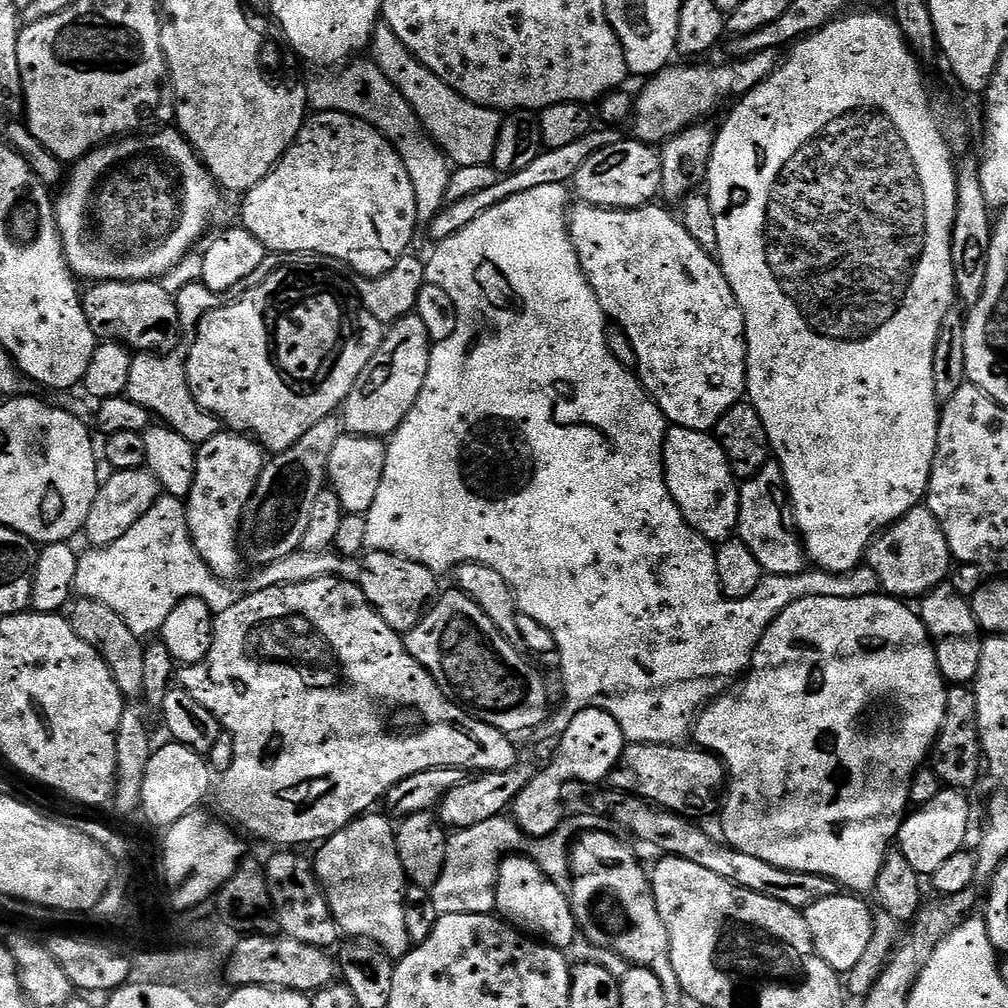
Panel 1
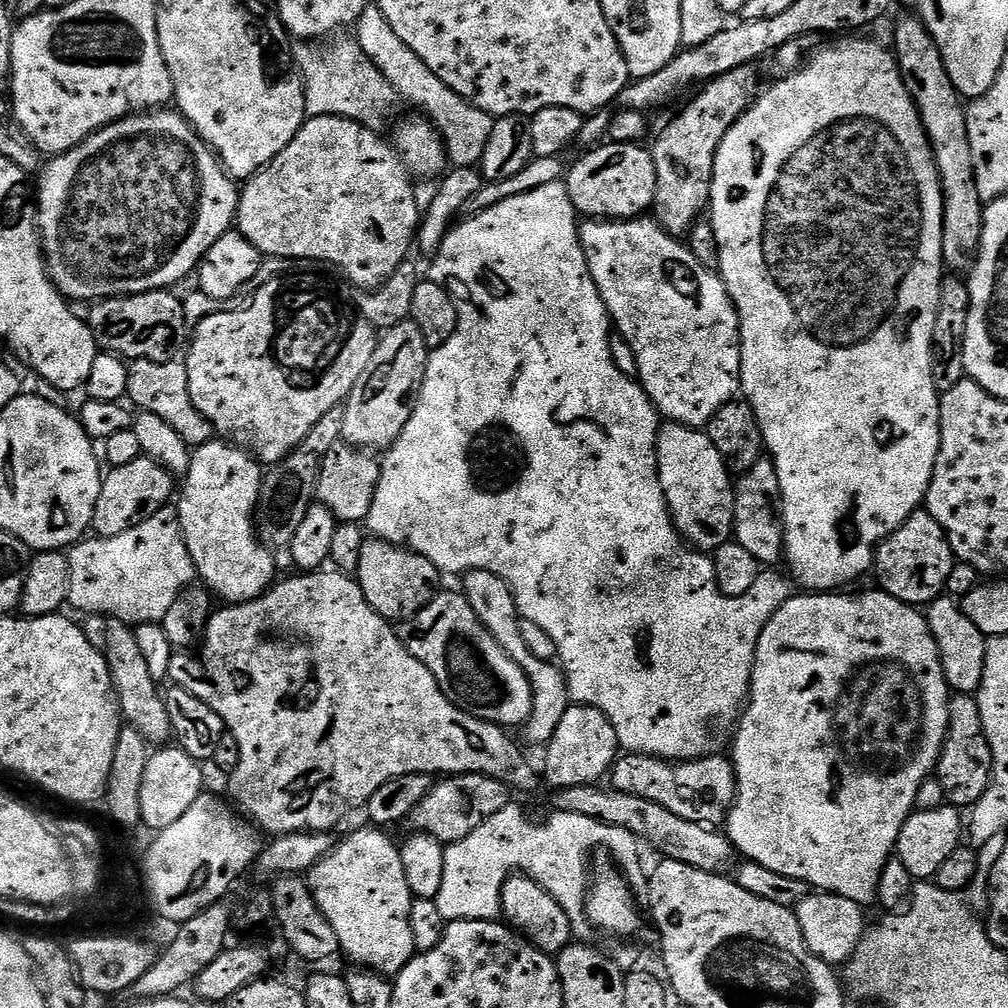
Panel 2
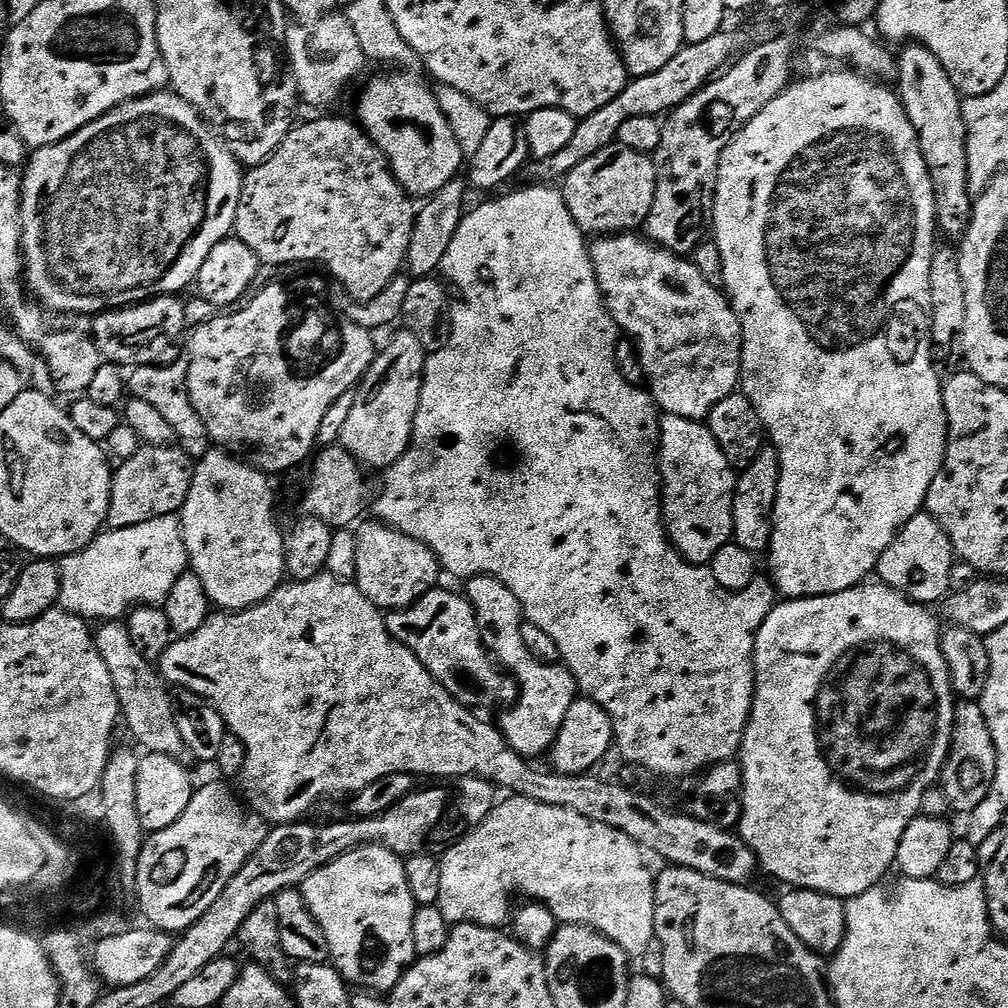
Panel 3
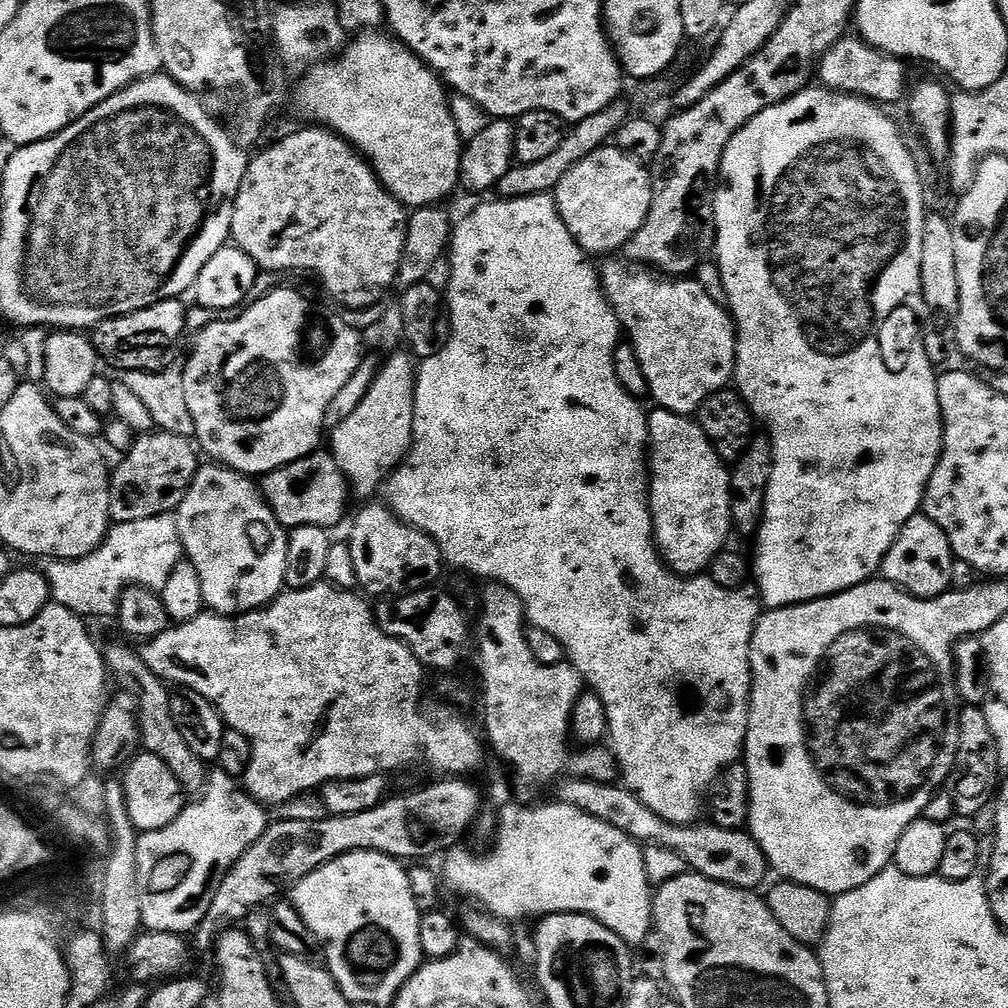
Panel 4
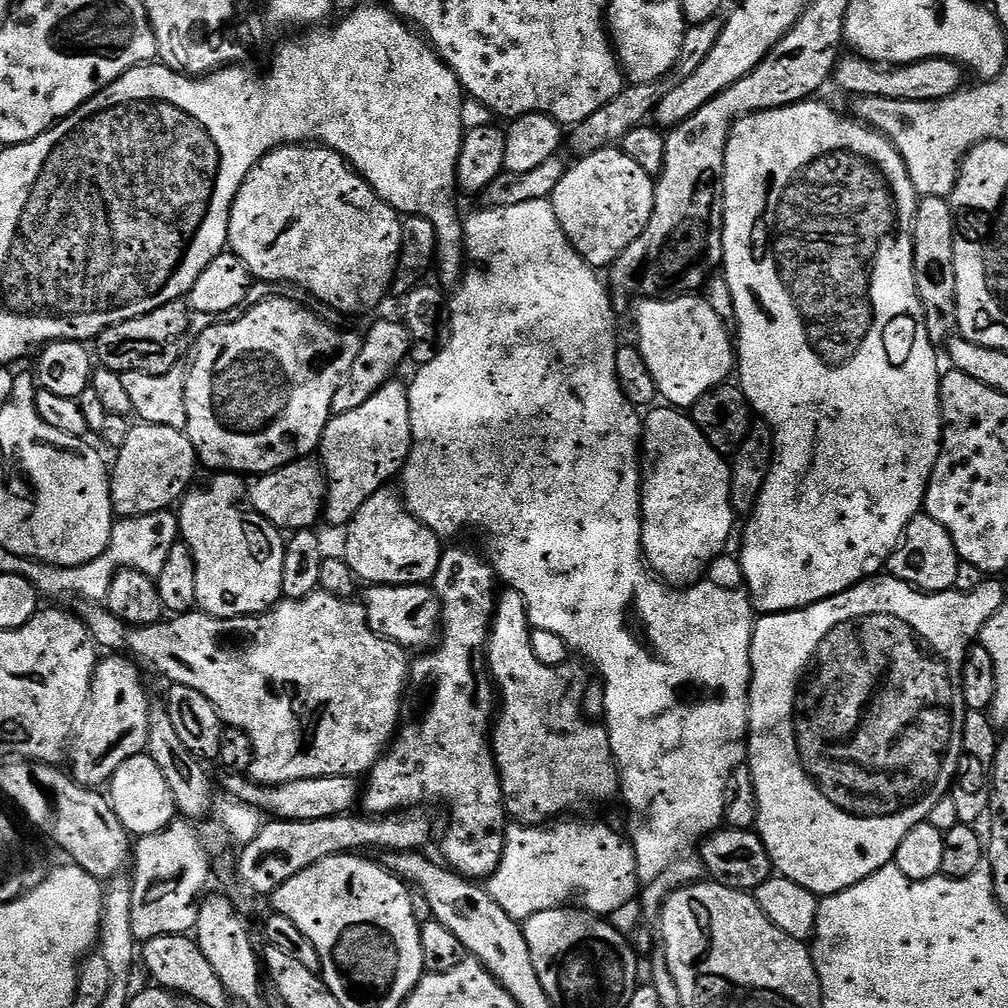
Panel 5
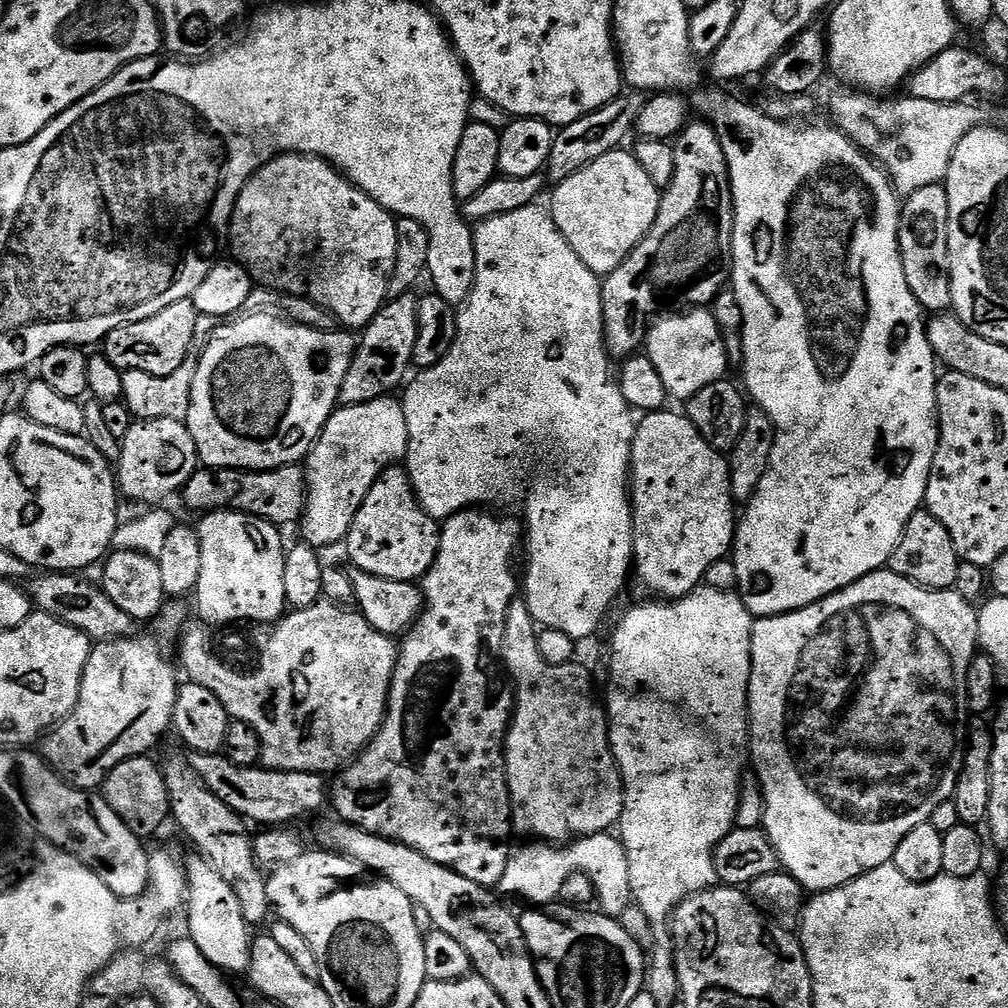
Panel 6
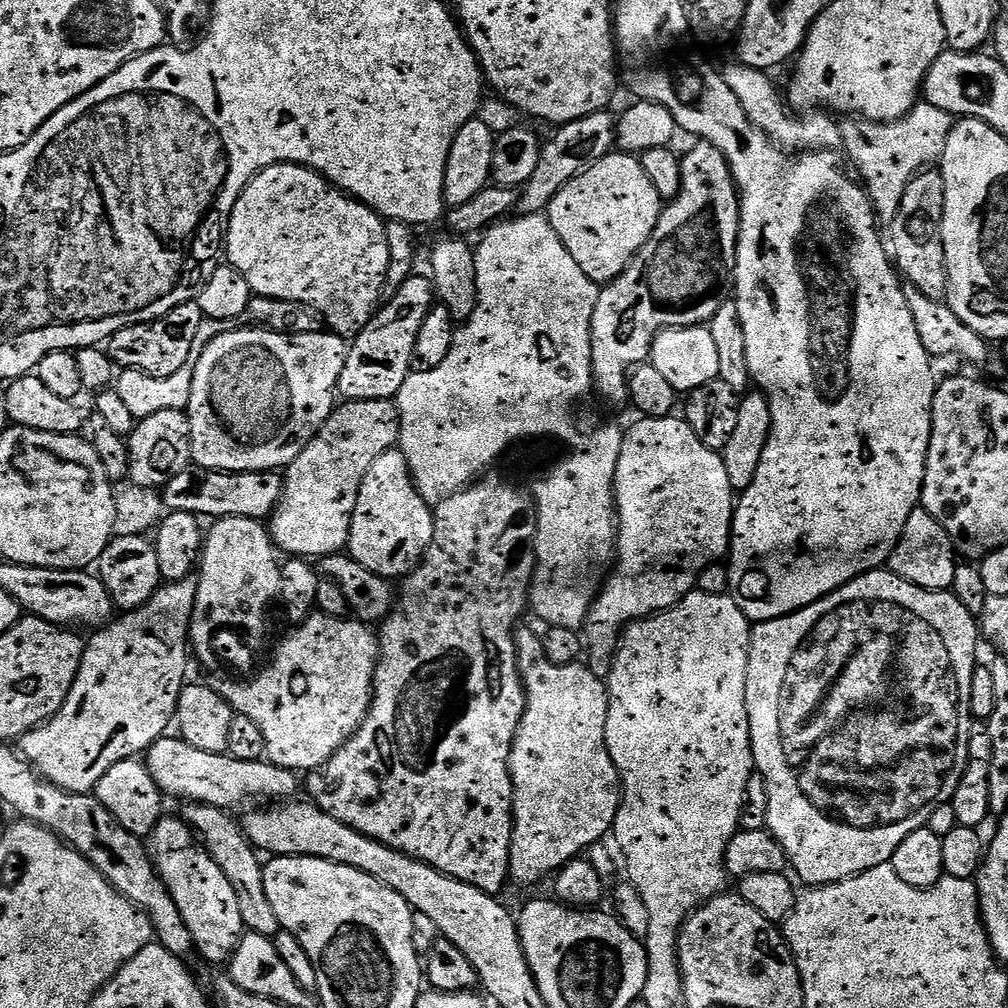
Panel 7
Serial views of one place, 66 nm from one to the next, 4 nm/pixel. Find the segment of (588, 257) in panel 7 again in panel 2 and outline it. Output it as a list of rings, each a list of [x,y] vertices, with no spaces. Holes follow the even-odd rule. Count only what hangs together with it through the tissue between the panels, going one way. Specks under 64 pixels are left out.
[[[604,142],[593,147],[576,165],[566,172],[566,183],[570,202],[574,202],[581,217],[615,222],[634,220],[645,215],[644,212],[656,202],[658,174],[654,170],[654,158],[647,147],[639,143],[618,144]]]

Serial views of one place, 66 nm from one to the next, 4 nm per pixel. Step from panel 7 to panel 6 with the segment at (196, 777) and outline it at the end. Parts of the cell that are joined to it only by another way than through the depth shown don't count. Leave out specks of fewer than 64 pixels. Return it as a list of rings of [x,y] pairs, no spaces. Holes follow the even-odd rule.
[[[215,752],[193,755],[190,763],[193,772],[199,776],[202,782],[206,782],[206,786],[215,796],[222,798],[222,802],[226,802],[226,806],[230,806],[230,810],[234,810],[243,816],[245,821],[251,822],[253,825],[256,823],[264,824],[260,826],[288,826],[291,825],[291,820],[300,820],[303,816],[312,816],[315,812],[322,811],[324,804],[326,808],[330,800],[329,781],[324,781],[327,779],[319,772],[291,772],[263,766],[247,768],[238,766],[234,762],[230,762],[227,756]]]

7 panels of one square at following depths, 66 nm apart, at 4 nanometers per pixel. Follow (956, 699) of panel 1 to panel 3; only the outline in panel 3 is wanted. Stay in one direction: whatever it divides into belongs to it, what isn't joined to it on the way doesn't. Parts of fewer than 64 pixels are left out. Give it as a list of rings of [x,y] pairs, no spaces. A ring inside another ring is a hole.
[[[960,700],[954,714],[954,734],[950,754],[940,772],[938,787],[946,794],[952,812],[970,814],[986,802],[990,786],[994,786],[994,774],[998,770],[998,750],[994,738],[990,735],[990,726],[986,726],[986,714],[975,700]]]

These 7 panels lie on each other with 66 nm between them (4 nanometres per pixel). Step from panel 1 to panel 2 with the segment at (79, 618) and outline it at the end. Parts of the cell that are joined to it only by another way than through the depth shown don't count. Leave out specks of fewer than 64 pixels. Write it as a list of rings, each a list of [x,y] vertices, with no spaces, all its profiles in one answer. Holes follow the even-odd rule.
[[[93,614],[83,617],[82,627],[90,646],[94,646],[94,650],[98,650],[104,656],[112,684],[116,687],[120,715],[126,724],[136,730],[149,745],[167,745],[173,739],[170,714],[166,714],[161,685],[146,666],[146,658],[138,647],[135,631],[118,618]]]

